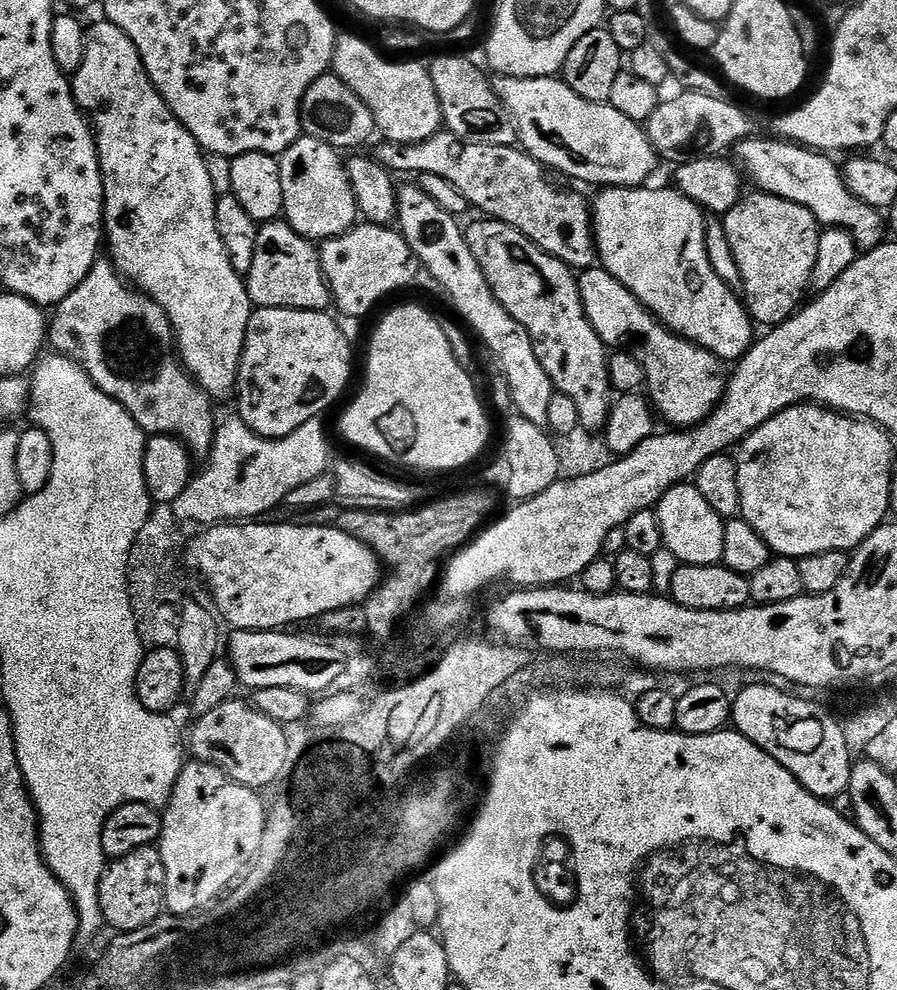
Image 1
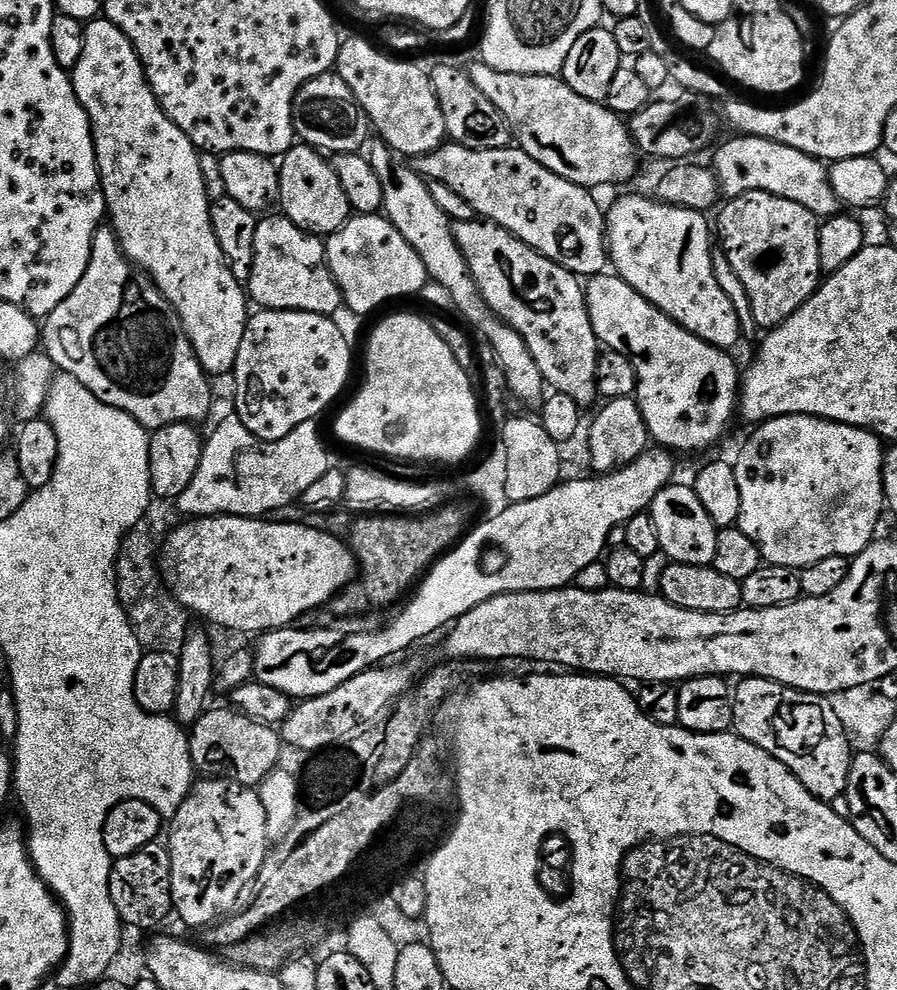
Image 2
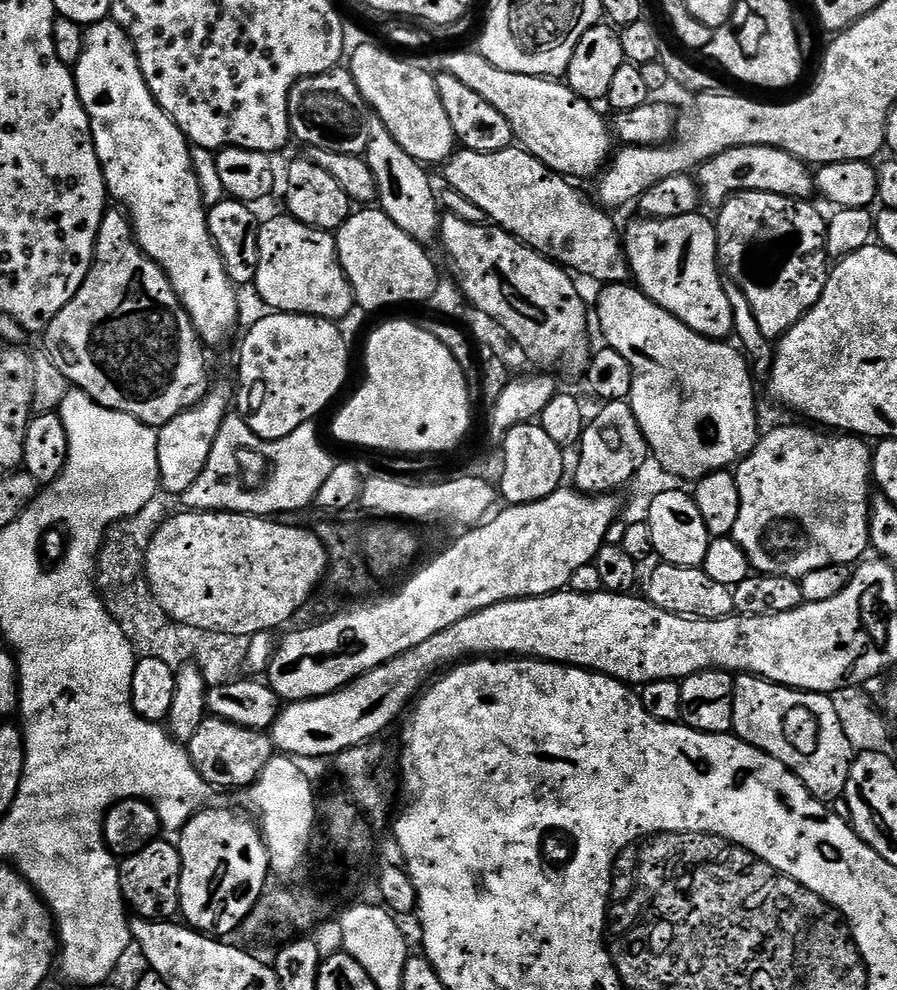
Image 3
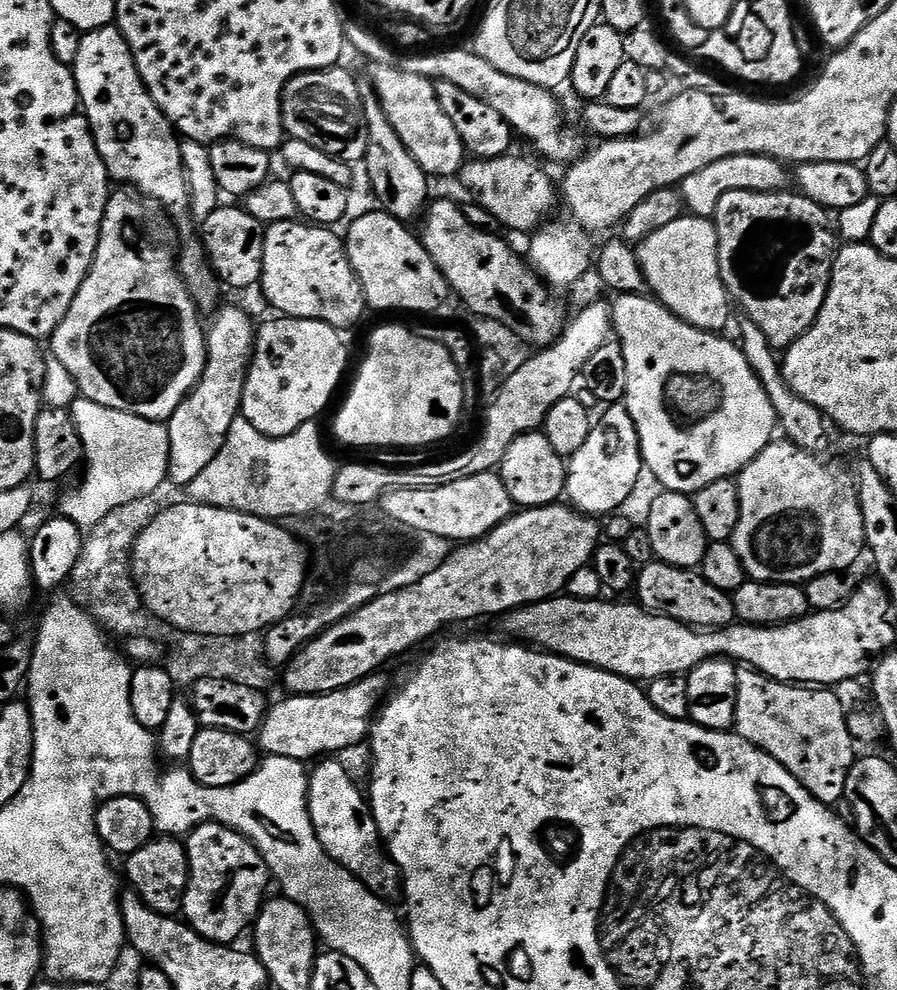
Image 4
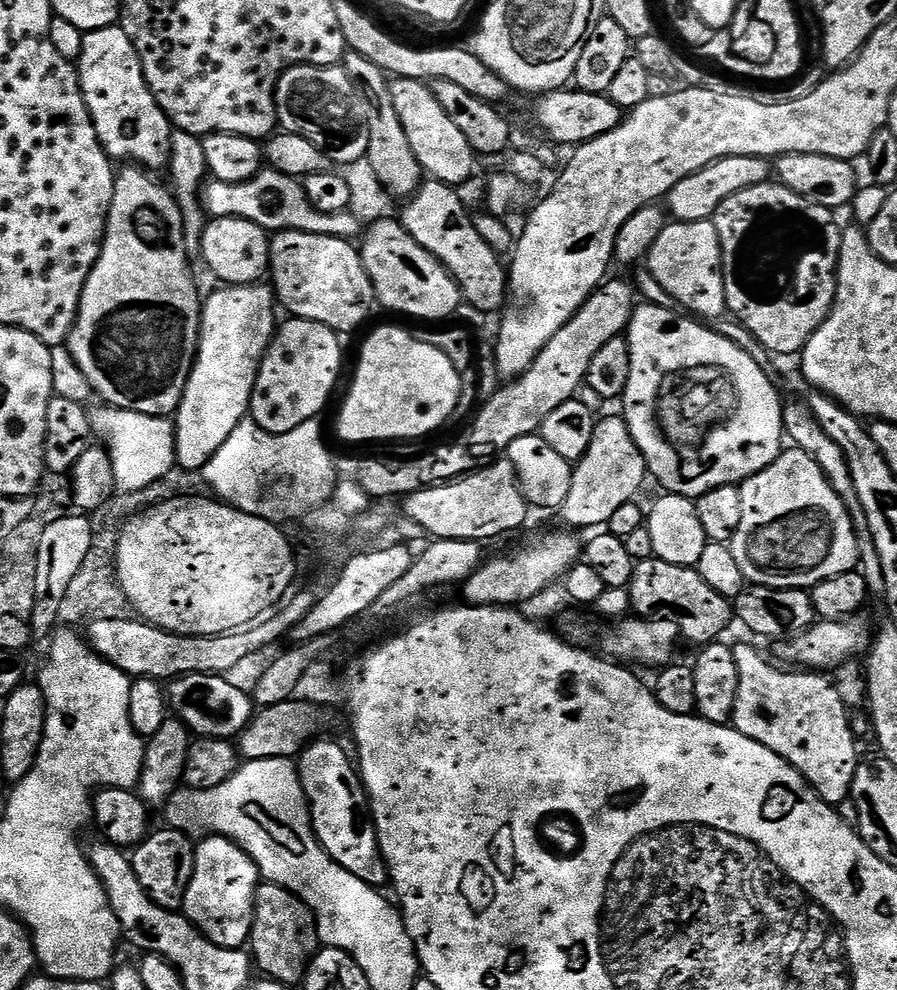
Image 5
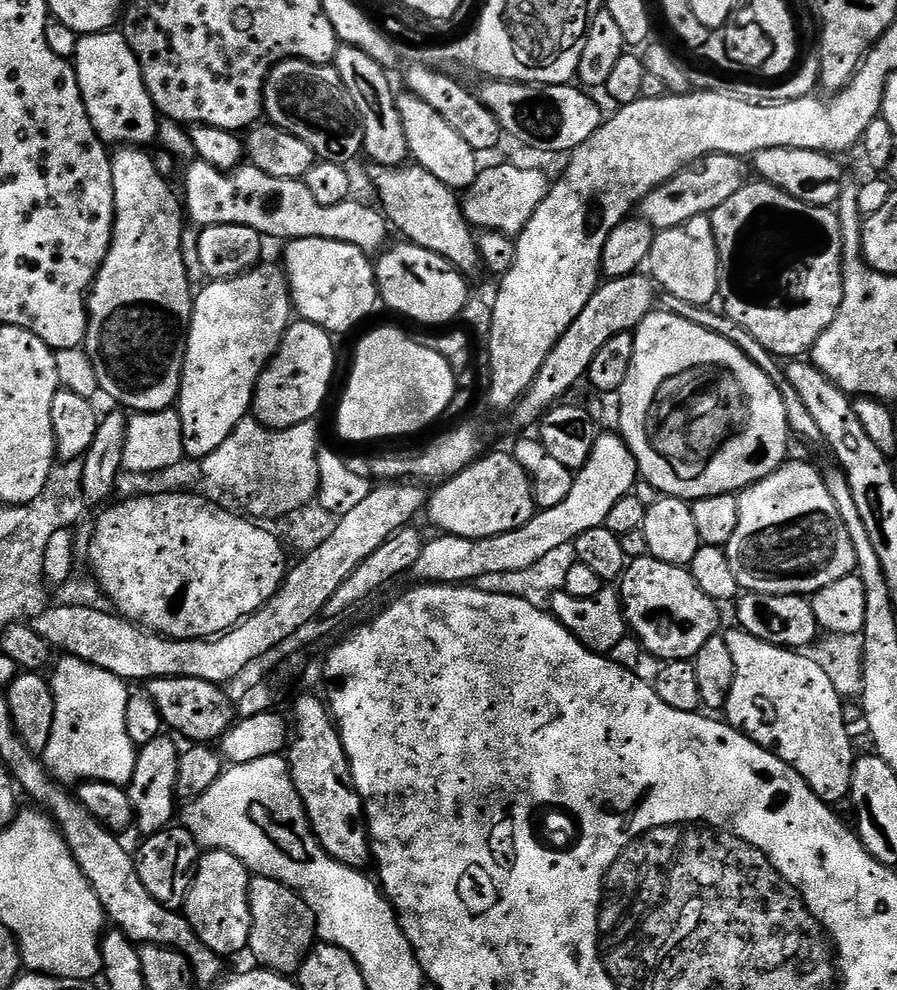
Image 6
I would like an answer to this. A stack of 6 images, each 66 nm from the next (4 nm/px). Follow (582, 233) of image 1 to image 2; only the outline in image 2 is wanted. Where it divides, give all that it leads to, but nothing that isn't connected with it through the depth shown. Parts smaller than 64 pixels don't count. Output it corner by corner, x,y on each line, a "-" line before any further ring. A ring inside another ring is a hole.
445,142
430,154
415,157
414,167
418,175
425,180
442,182
454,190
474,206
477,217
489,220
514,234
526,246
530,246
538,254
561,264
566,270
581,278
601,275
609,267
608,226
606,212
595,200
589,189
578,186
542,166
542,162
534,162
530,154
526,154
519,146
509,146
498,150
474,150
470,146
462,146
455,142

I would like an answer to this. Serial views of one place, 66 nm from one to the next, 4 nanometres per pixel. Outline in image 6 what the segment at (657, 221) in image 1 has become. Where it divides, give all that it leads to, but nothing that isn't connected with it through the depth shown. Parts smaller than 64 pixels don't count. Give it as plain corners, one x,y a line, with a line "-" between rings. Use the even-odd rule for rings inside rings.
699,216
677,228
666,228
656,233
656,240
652,243
650,257
650,275
657,285
667,295
680,298
682,302
696,305
711,305
717,299
720,290
720,255
716,249
716,235
712,232
712,222
709,217

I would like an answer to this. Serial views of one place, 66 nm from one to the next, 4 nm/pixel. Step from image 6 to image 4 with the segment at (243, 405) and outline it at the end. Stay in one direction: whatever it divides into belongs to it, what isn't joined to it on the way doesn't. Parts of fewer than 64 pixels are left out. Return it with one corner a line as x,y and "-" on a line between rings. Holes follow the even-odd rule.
221,307
215,313
216,321
212,328
207,329
206,343
208,345
208,361
204,367
204,373
196,389
187,396
174,410
174,414
166,422
168,438
170,440
170,458
168,459
168,474
170,480
181,486
187,486
194,482
194,478
206,469
210,462
214,461
215,456
222,450
223,442
227,438
227,432
230,430
231,423
241,415
240,403
242,394
246,386
248,377
248,367
252,361
252,348
256,345
257,325
252,324
252,320
240,308

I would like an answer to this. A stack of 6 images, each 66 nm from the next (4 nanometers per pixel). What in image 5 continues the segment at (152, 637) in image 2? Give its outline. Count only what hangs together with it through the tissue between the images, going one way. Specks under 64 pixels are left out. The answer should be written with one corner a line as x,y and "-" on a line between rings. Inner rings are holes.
152,485
146,486
137,492
126,492
113,495
105,505
104,513
101,515
104,525
99,525
98,532
93,538
92,552
88,560
79,567
78,574
71,579
70,588
66,592
66,598
61,612
61,621
68,626
76,626
76,623
96,621
120,621
129,619
133,615
132,606
128,603
126,594
120,589
120,581
116,579
116,566
114,553
118,541
117,533
112,533
112,528
119,529
122,522
127,522
132,517
144,512
148,508
155,508
164,502
160,496
152,496

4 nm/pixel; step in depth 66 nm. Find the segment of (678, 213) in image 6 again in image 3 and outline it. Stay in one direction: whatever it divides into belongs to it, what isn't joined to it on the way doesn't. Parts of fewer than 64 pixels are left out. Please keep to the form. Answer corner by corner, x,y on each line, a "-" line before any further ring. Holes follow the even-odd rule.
738,146
734,150
726,150
722,154
710,158
698,169
698,183
703,203
709,204
712,210
719,210
728,201
728,198
736,195
737,192
769,192
779,196
790,196
793,200
808,200
816,192
816,178
813,169
794,154
770,146

